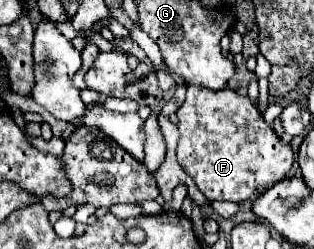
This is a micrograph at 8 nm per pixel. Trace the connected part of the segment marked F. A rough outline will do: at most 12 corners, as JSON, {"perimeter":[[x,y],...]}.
{"perimeter":[[187,86],[177,162],[213,200],[257,200],[295,152],[231,88]]}

